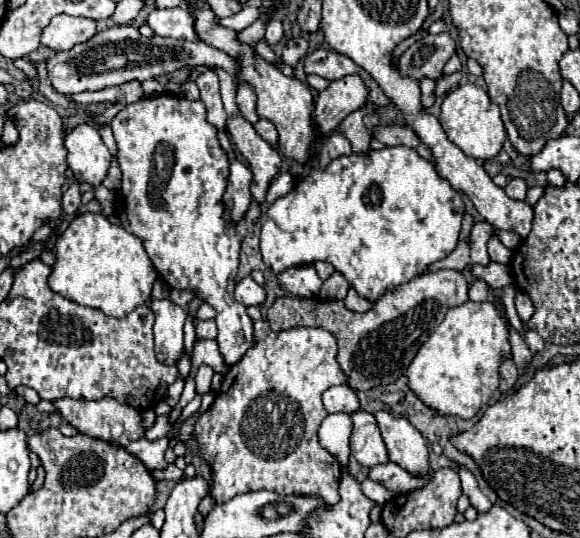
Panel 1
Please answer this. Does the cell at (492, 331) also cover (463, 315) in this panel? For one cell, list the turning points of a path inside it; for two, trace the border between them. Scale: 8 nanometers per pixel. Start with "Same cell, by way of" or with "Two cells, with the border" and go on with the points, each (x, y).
Same cell, by way of (469, 331)

